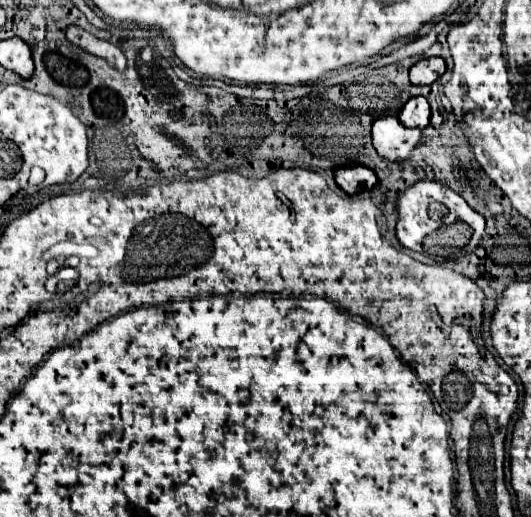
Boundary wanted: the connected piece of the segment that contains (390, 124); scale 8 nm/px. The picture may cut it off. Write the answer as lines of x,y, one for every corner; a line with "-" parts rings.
396,116
374,120
370,132
376,152
392,162
406,160
416,148
416,142
420,142
420,130
406,128

